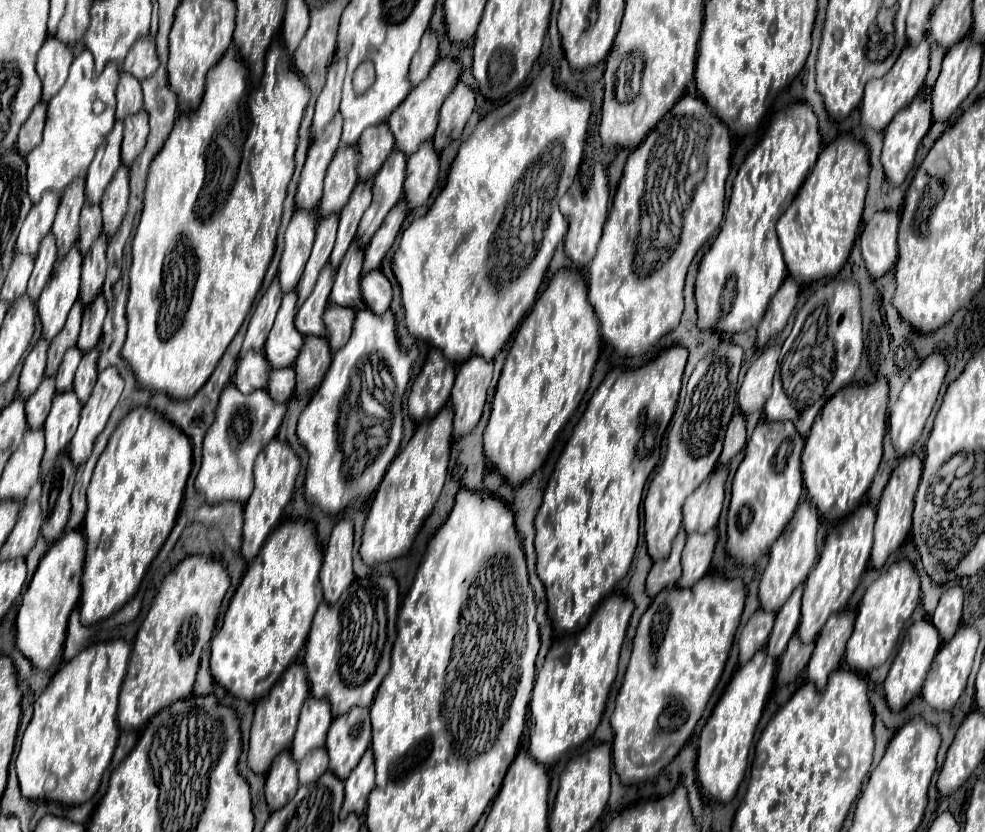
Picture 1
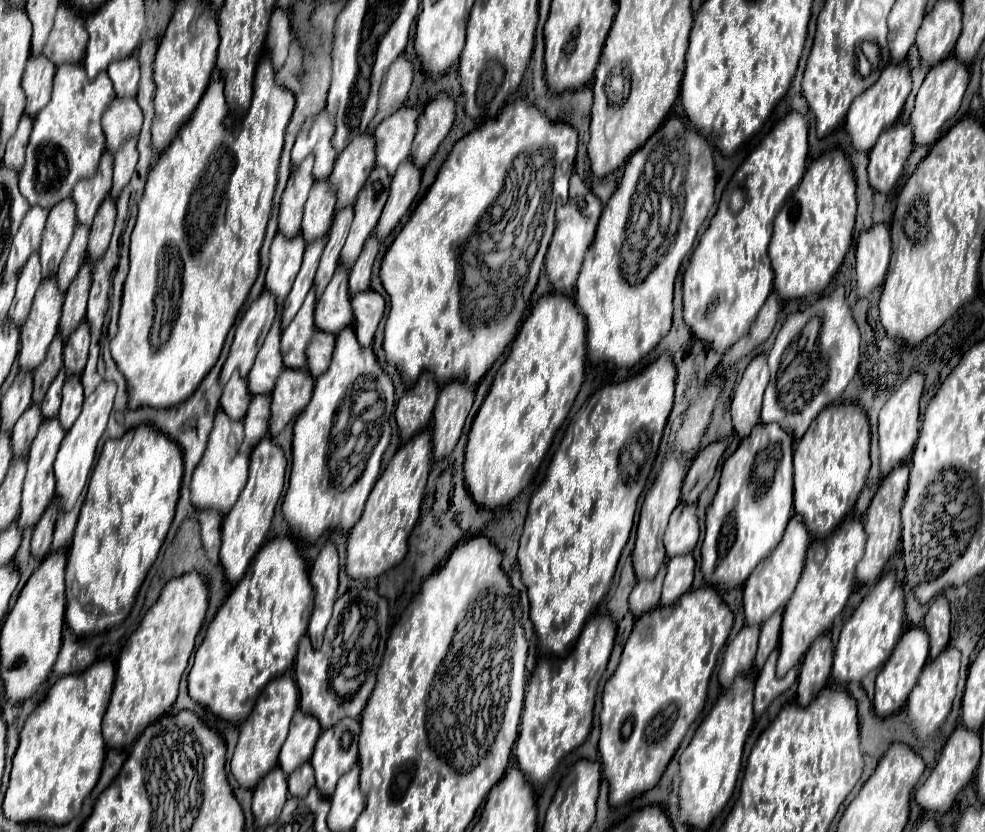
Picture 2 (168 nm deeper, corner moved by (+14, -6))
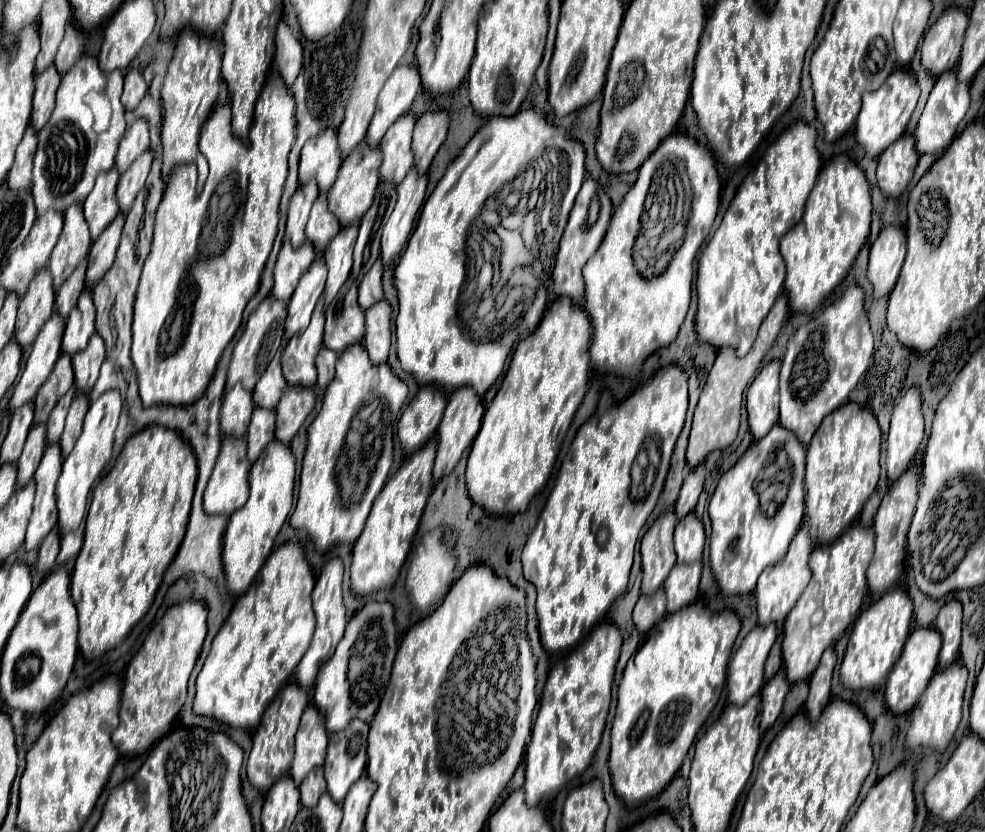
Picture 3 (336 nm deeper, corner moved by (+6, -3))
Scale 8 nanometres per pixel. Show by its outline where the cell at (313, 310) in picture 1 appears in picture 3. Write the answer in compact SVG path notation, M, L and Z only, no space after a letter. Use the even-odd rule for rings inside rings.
M322 299L318 301L308 329L296 337L294 343L288 343L282 357L284 377L290 385L316 385L316 353L322 347L322 331L324 331L324 309Z

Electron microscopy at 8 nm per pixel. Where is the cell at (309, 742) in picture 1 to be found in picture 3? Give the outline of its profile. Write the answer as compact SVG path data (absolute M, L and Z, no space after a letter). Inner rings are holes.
M308 705L296 733L296 755L290 765L290 775L298 785L310 769L324 763L326 745L328 733L324 727L324 715L314 705Z

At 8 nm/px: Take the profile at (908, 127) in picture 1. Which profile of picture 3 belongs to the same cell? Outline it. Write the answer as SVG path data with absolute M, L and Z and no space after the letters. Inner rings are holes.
M902 135L898 141L894 141L878 157L878 173L876 173L876 179L878 179L878 187L882 189L884 195L898 197L906 189L906 185L910 183L910 179L914 175L914 167L918 163L918 157L920 157L920 153L916 151L916 139L914 139L914 135Z

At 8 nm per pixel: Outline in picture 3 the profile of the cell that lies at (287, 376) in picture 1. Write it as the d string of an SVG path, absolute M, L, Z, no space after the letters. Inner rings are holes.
M256 407L252 413L252 421L248 427L248 461L254 463L262 449L274 441L274 421L276 413L274 409L262 409Z

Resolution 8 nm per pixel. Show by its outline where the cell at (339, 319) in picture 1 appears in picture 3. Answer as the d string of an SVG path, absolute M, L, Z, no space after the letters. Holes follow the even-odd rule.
M322 347L318 357L316 357L316 369L318 369L318 387L326 389L326 385L332 381L334 377L334 365L338 361L338 353L334 353L332 349Z

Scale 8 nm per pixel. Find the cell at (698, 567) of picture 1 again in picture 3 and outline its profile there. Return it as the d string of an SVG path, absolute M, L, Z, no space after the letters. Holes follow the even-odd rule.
M694 561L690 565L674 565L668 579L664 581L668 613L674 613L698 599L700 573L702 573L702 561Z

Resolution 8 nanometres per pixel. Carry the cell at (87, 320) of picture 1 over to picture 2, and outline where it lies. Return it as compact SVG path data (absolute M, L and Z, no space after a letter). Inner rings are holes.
M82 322L64 344L64 370L68 378L82 374L88 360L88 348L90 348L90 328L86 322Z

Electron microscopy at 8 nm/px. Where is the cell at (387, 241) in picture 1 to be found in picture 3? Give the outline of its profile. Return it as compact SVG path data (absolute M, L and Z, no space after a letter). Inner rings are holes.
M378 259L372 265L372 269L364 275L358 287L358 303L362 309L368 309L380 299L384 299L384 293L382 293L382 261Z

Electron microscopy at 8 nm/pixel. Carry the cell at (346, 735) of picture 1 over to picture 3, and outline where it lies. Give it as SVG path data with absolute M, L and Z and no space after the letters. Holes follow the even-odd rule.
M352 721L344 731L330 735L324 775L328 783L328 795L336 803L346 797L350 785L358 781L366 767L368 731L368 723Z

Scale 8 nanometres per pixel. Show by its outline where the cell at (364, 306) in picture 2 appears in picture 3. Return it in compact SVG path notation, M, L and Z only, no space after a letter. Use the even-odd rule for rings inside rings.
M378 301L378 305L372 305L366 311L366 337L364 337L364 349L370 355L370 361L374 365L386 363L388 351L390 351L390 335L392 335L392 309L386 301Z

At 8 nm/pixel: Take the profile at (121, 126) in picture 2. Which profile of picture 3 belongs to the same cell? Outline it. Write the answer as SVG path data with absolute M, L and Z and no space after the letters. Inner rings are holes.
M144 117L136 119L124 133L120 145L118 145L118 153L116 153L116 169L120 173L124 173L132 161L150 145L148 141L148 121Z

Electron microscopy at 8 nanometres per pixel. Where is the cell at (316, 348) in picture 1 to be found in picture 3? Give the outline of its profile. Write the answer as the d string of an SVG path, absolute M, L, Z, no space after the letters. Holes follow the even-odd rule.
M288 387L276 407L276 439L282 443L290 443L304 419L314 409L314 403L316 393L310 387Z

